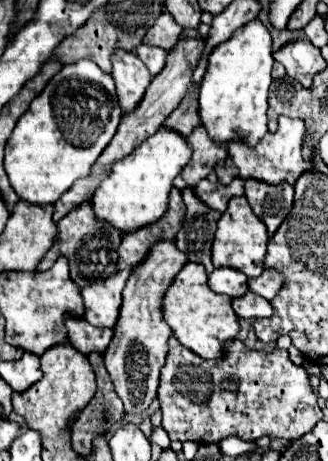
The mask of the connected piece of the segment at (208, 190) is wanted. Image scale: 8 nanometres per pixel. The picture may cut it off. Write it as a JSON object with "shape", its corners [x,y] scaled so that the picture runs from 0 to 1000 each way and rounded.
{"shape":[[[634,388],[610,393],[604,401],[579,406],[591,414],[591,423],[604,423],[604,432],[616,432],[616,440],[628,440],[640,453],[683,462],[695,449],[695,436],[713,423],[744,423],[744,393],[738,388],[713,388],[695,406],[671,401],[671,397],[640,397]]]}

